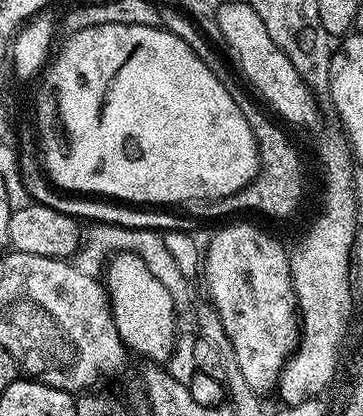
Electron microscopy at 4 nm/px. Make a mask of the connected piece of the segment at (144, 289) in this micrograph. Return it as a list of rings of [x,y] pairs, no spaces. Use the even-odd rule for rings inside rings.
[[[121,251],[119,253],[113,254],[111,256],[111,258],[109,258],[107,260],[107,263],[106,263],[106,276],[107,275],[108,275],[108,279],[106,278],[106,290],[108,292],[108,301],[112,305],[112,316],[114,317],[114,325],[118,329],[118,333],[120,334],[120,339],[122,340],[122,342],[124,342],[124,346],[128,348],[129,352],[132,352],[132,353],[135,353],[136,354],[136,351],[137,351],[137,353],[140,354],[141,357],[144,358],[144,359],[153,359],[153,361],[156,362],[156,363],[153,363],[153,364],[156,364],[156,365],[164,365],[164,362],[166,362],[167,359],[171,357],[172,350],[174,350],[175,347],[176,347],[176,314],[178,314],[178,308],[177,308],[177,305],[174,302],[174,300],[172,300],[172,298],[169,298],[169,297],[164,297],[164,296],[167,296],[167,294],[168,294],[168,290],[166,289],[166,285],[162,285],[162,281],[158,281],[158,277],[154,277],[154,273],[150,273],[150,269],[146,265],[146,261],[142,261],[142,257],[138,257],[134,253],[130,253],[129,251]],[[152,291],[157,291],[157,293],[160,294],[161,297],[164,297],[164,298],[162,298],[163,300],[160,303],[160,308],[156,308],[156,307],[148,308],[148,298],[151,297]]]

